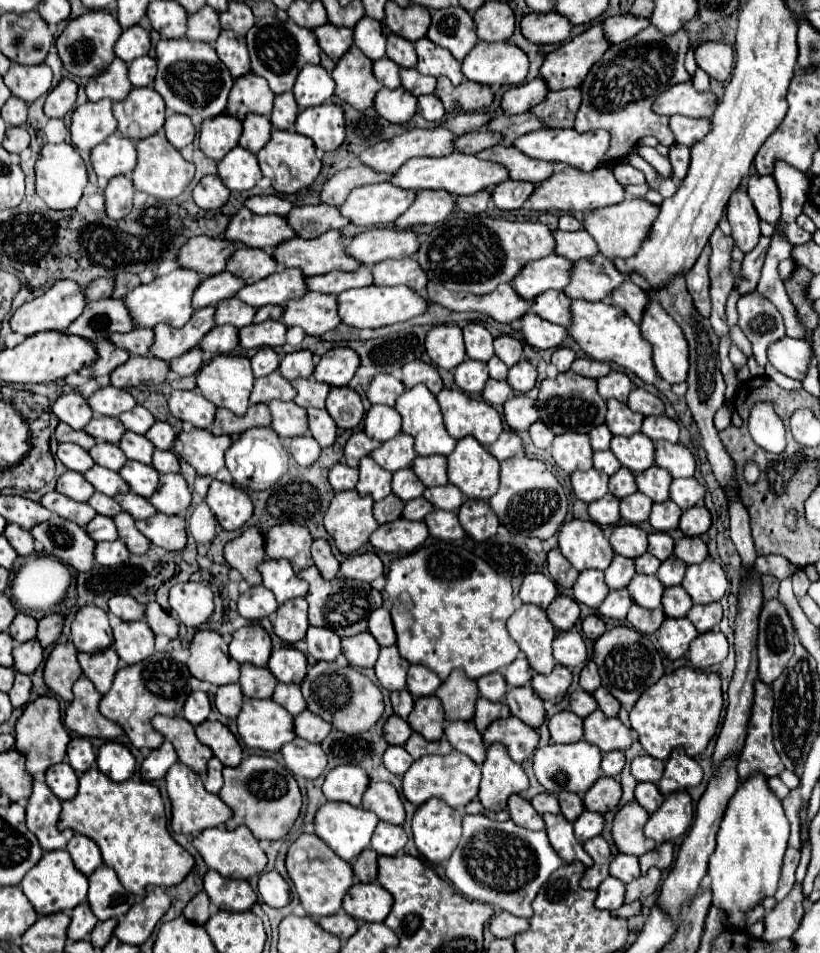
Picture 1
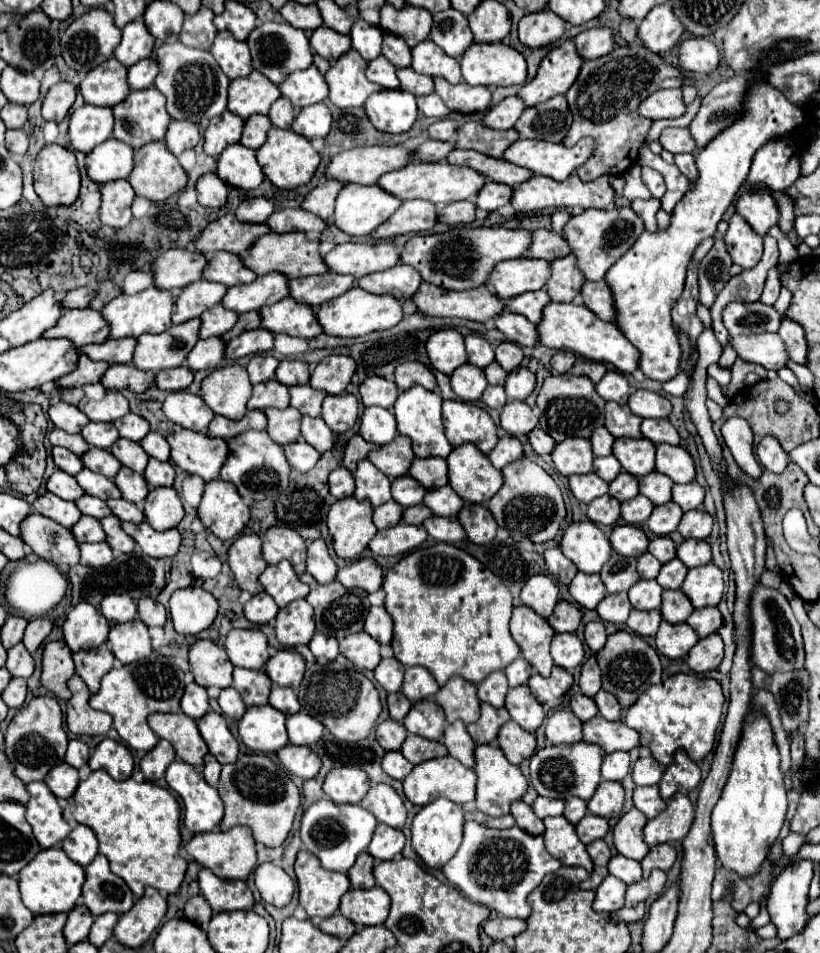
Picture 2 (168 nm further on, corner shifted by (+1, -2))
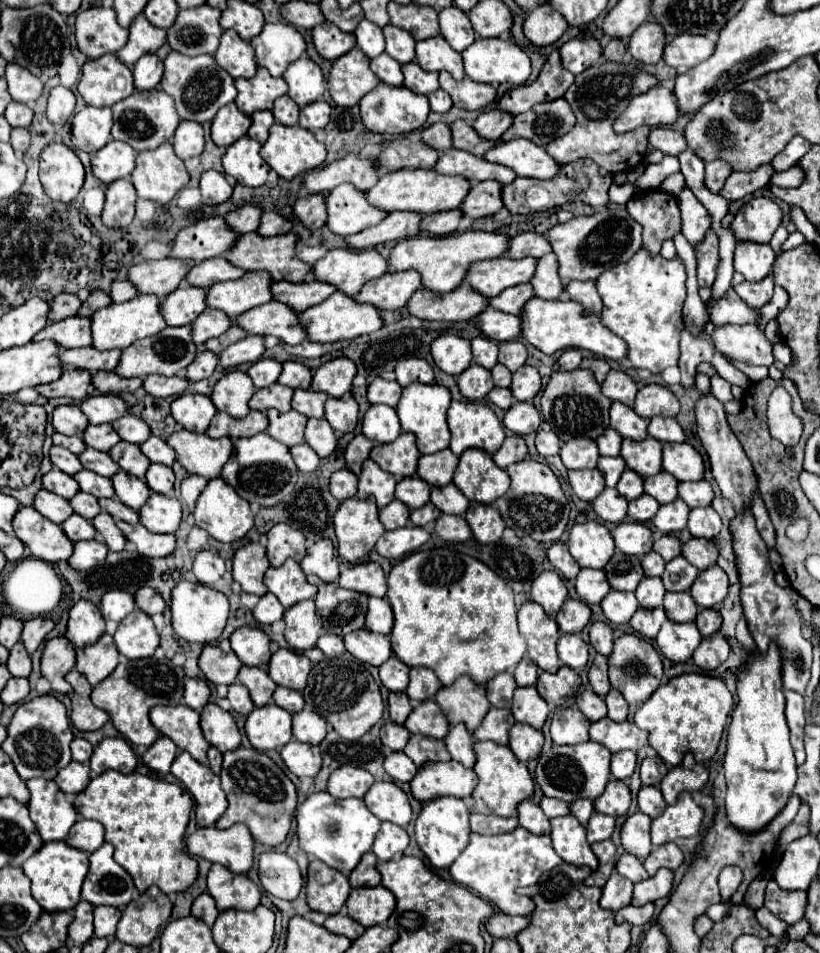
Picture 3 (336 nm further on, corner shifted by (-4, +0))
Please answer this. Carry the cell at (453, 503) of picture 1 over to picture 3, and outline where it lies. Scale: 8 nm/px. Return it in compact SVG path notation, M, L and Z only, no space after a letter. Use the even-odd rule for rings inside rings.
M449 483L447 487L433 489L431 503L439 507L441 513L453 513L453 515L465 515L469 507L469 499L453 483Z

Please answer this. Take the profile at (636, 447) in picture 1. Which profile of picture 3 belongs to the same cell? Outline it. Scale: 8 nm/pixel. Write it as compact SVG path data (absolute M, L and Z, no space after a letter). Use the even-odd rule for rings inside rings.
M623 439L621 457L625 459L627 467L639 473L641 477L651 477L661 471L661 443L657 439Z

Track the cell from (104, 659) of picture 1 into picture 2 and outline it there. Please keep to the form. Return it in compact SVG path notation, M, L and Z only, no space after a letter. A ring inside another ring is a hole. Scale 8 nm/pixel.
M104 643L98 649L78 651L78 653L72 655L72 659L74 659L74 665L76 665L76 673L84 679L84 683L90 689L90 693L98 693L102 677L114 665L114 655L108 649L108 645Z

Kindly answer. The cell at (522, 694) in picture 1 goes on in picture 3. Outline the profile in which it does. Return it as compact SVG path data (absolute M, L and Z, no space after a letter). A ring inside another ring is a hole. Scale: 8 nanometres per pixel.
M517 687L511 711L519 723L527 723L535 729L541 729L549 715L549 707L535 687Z

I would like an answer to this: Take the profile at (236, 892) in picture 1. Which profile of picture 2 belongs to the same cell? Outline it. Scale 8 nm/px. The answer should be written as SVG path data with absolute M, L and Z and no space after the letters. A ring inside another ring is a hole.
M210 869L200 871L200 891L210 903L212 911L250 911L254 905L252 891L244 881L226 881L216 877Z

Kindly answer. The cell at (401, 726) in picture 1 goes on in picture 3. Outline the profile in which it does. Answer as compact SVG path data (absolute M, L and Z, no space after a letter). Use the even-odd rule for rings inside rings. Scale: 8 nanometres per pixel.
M389 721L389 723L385 723L383 727L381 727L381 741L383 741L383 745L385 747L389 747L391 751L403 751L403 747L407 745L407 741L409 741L409 731L407 731L407 727L403 727L403 725L397 725L397 723L393 723L393 721Z

